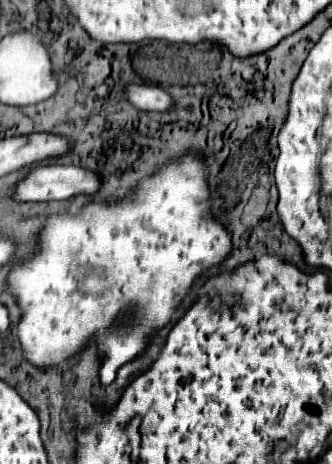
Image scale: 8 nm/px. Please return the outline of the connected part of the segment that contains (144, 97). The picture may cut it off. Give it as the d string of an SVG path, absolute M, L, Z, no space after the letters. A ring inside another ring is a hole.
M139 83L139 85L127 87L125 91L129 91L129 101L137 109L143 109L143 111L165 113L165 111L171 111L175 107L173 97L167 91L163 91L161 87L157 87L157 85Z

